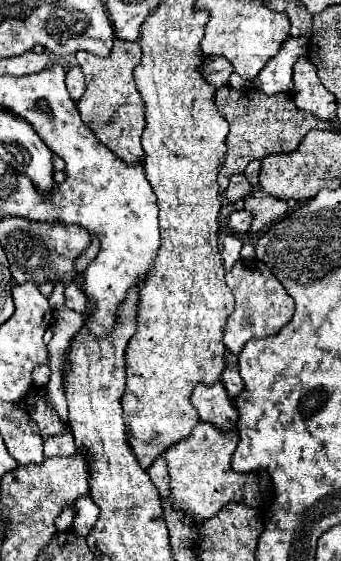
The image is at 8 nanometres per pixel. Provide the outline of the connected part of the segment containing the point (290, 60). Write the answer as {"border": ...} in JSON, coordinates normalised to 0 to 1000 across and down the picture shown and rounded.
{"border":[[[848,68],[830,75],[818,96],[783,111],[765,132],[742,143],[748,157],[765,157],[777,168],[848,164],[859,157],[859,114],[877,96],[900,96],[900,68]]]}

